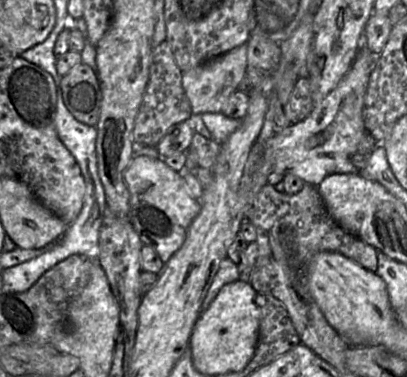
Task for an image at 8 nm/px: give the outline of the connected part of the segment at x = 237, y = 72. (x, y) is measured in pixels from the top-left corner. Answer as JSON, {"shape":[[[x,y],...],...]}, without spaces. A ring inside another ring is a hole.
{"shape":[[[244,44],[182,72],[182,87],[190,102],[192,114],[221,112],[229,96],[237,90],[245,77],[247,65],[247,45]]]}

